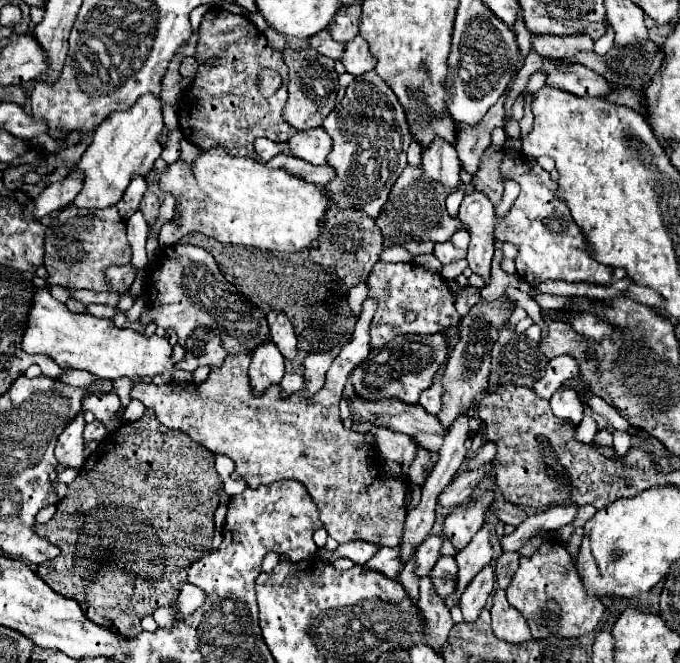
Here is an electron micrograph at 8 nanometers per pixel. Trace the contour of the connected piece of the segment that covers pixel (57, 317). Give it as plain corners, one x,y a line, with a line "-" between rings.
47,289
37,291
33,311
29,313
29,329
21,343
27,353
43,353
55,359
63,369
85,369
99,379
117,377
155,377
163,371
173,371
173,347
165,337
143,335
135,329
119,329
111,319
99,319
89,313
71,313
65,303
51,297

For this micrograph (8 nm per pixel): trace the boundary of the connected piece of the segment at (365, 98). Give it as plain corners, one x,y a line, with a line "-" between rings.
371,71
369,75
357,77
347,87
343,101
335,105
335,109
323,121
323,129
333,139
333,151
329,153
327,163
337,169
337,179
329,183
329,187
325,187
331,203
337,203
339,207
357,207
365,211
369,217
377,219
381,215
383,205
389,199
393,183
407,167
407,149
411,145
411,135
409,135
409,125
405,123
405,113
403,113
401,103
397,103
397,97
383,83
383,79
375,71

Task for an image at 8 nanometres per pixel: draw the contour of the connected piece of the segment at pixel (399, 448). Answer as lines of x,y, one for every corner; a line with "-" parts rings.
374,425
370,431
377,440
377,451
383,459
383,465
389,467
389,471
393,471
395,475
407,475
407,469
417,451
417,443
413,441
413,437

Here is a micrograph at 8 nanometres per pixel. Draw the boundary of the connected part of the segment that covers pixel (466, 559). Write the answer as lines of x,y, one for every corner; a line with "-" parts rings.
485,523
475,537
469,541
469,545
465,549
461,549
457,555
457,565
459,565
459,579
457,579
457,595
453,595
453,599
445,599
447,607
453,607
455,601
459,599
459,595
463,593
463,589
467,587
467,583
481,571
481,567
489,565
493,559
493,547
491,547
491,527

